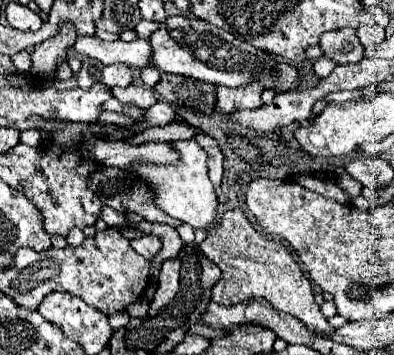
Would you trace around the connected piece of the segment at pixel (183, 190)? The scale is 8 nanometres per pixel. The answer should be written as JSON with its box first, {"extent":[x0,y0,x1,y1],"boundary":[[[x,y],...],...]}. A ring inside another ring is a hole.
{"extent":[133,140,217,230],"boundary":[[[179,140],[173,144],[181,152],[179,164],[149,166],[143,162],[135,162],[133,174],[141,176],[147,184],[151,184],[151,188],[155,192],[155,204],[163,212],[167,212],[169,216],[173,216],[185,224],[191,224],[195,230],[209,228],[217,214],[217,194],[215,194],[215,186],[211,184],[211,180],[207,176],[207,154],[199,148],[199,144],[195,140]]]}

